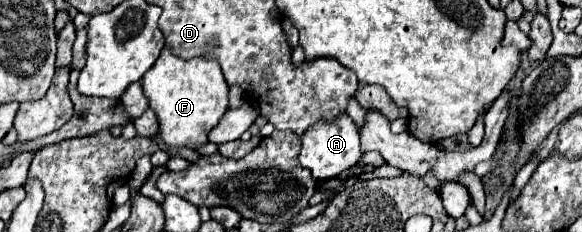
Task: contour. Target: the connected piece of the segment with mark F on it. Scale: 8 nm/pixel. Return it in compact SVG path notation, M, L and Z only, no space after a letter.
M163 48L155 68L147 72L141 80L143 92L151 104L151 110L159 118L159 136L169 146L177 148L197 148L207 142L207 134L227 110L227 82L223 78L221 66L217 60L207 58L189 58L183 60L171 52L171 48Z

